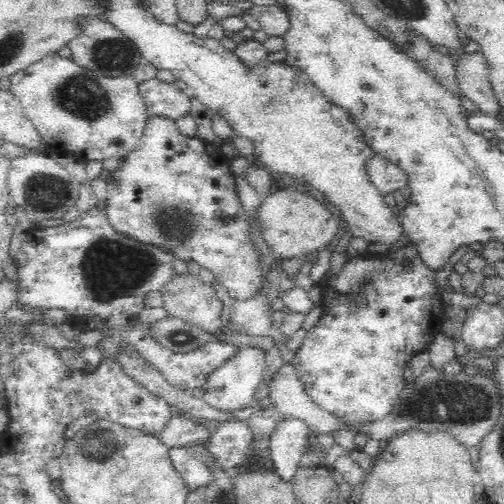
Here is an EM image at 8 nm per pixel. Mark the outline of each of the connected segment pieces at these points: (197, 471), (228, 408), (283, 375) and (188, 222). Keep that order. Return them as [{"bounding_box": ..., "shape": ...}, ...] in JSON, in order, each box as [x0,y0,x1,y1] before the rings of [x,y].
[{"bounding_box":[169,447,213,491],"shape":[[[174,447],[169,455],[180,478],[190,491],[207,487],[213,481],[211,469],[204,461],[204,456],[192,449]]]},{"bounding_box":[203,347,265,414],"shape":[[[245,347],[239,355],[234,356],[224,366],[217,368],[204,383],[203,399],[209,406],[216,408],[218,411],[230,412],[235,414],[247,408],[252,404],[252,397],[256,392],[256,387],[263,380],[265,372],[265,352],[260,348]]]},{"bounding_box":[269,362,343,434],"shape":[[[282,362],[282,366],[273,376],[269,384],[269,394],[278,407],[278,412],[287,418],[302,420],[316,434],[334,428],[343,428],[342,424],[332,416],[328,416],[320,408],[310,402],[310,397],[302,390],[293,363]]]},{"bounding_box":[105,113,265,302],"shape":[[[148,113],[142,136],[134,148],[123,157],[121,165],[108,176],[109,186],[105,211],[114,230],[124,232],[138,240],[161,244],[179,258],[194,260],[210,270],[216,281],[223,285],[230,297],[250,302],[265,294],[261,264],[248,239],[246,213],[238,203],[235,176],[230,168],[232,160],[222,154],[219,147],[202,139],[188,139],[178,130],[178,124],[168,116]]]}]

